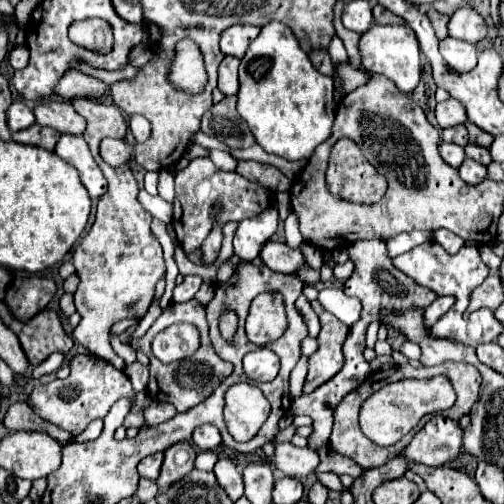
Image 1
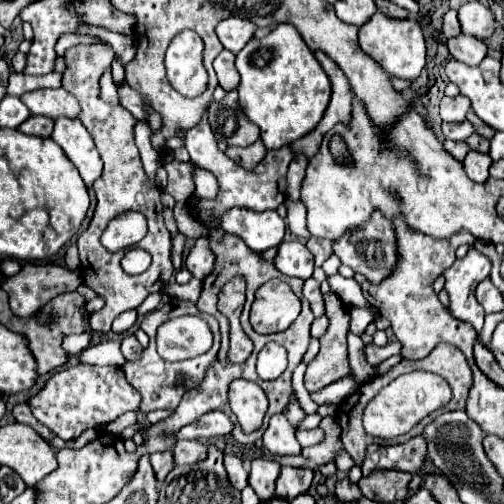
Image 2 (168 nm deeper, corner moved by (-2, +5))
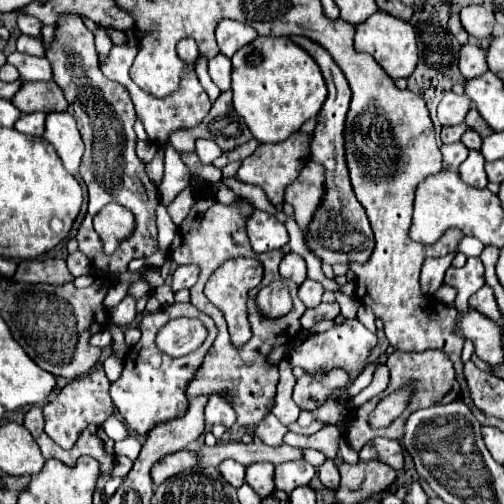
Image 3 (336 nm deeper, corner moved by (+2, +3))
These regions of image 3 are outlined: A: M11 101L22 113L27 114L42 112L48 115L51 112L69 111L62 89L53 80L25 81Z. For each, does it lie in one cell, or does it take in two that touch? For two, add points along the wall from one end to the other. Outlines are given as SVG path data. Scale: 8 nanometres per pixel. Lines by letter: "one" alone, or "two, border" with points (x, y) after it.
A: one

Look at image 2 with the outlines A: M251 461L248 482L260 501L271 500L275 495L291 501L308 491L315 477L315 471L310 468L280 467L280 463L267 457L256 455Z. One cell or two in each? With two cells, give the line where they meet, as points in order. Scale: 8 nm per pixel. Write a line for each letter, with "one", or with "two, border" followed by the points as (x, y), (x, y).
A: two, border (281, 467), (275, 479), (275, 494)

